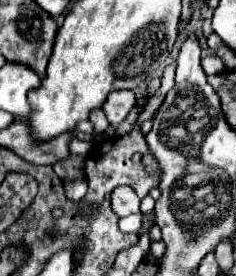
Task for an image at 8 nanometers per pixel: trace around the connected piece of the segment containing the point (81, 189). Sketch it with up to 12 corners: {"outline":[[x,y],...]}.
{"outline":[[84,178],[66,184],[66,196],[80,200],[87,193],[88,183]]}

